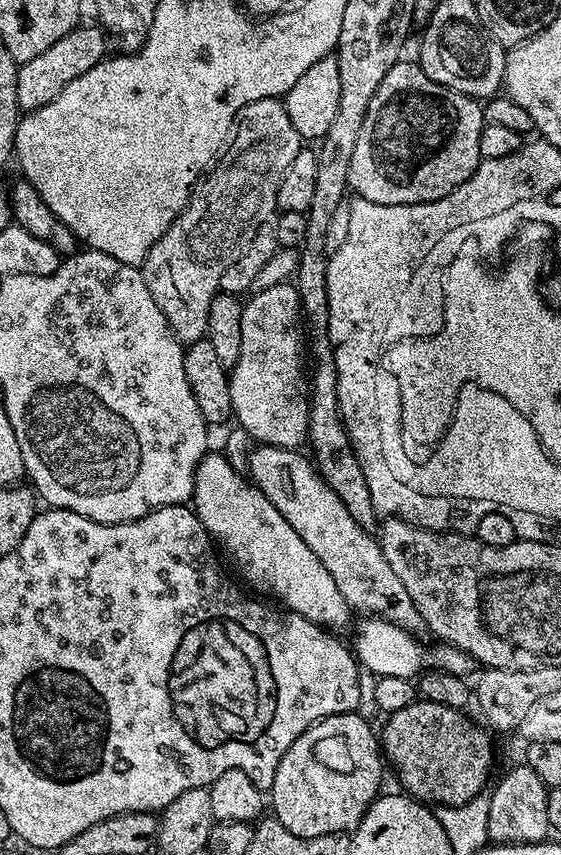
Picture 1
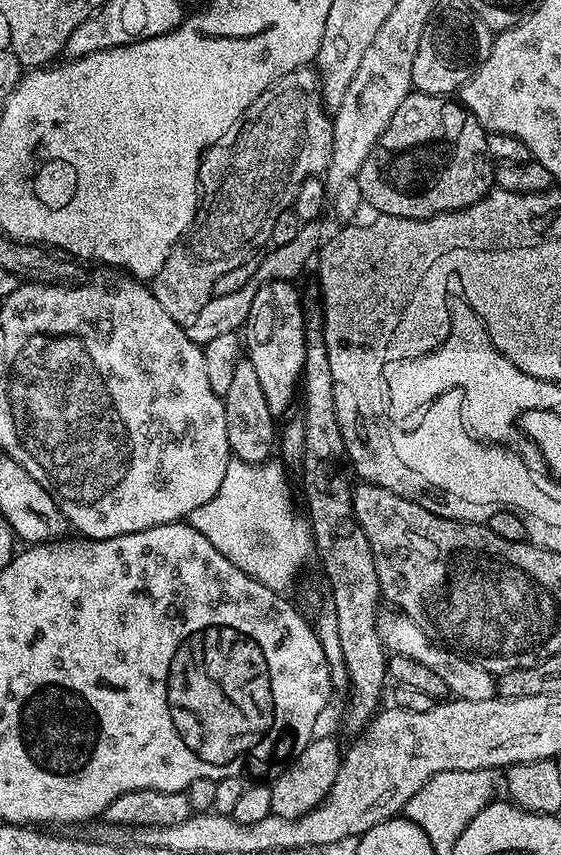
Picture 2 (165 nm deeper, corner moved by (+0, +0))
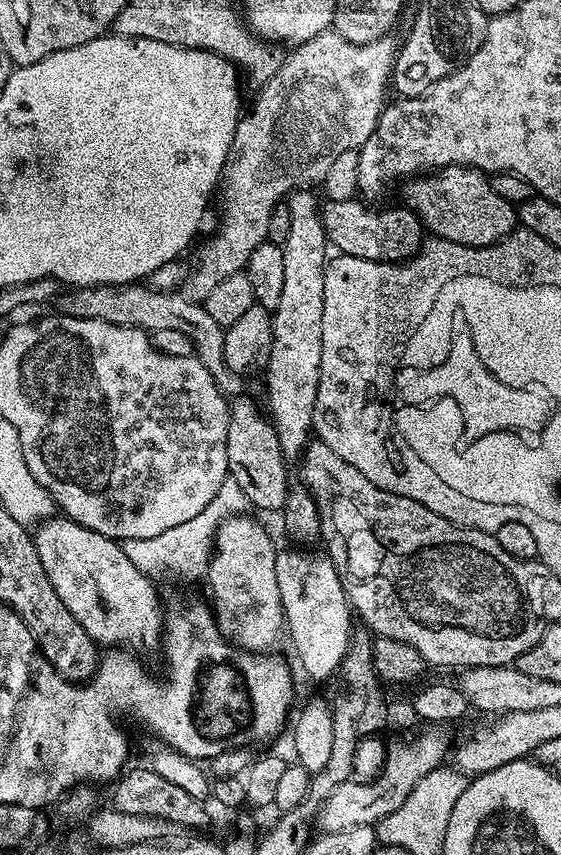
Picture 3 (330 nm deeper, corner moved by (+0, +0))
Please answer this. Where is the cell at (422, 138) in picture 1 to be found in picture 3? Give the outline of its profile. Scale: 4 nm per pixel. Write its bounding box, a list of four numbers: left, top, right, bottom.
[403,164,518,248]

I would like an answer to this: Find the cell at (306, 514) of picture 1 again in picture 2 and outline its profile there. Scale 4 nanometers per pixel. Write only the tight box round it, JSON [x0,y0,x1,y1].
[376,611,498,702]

